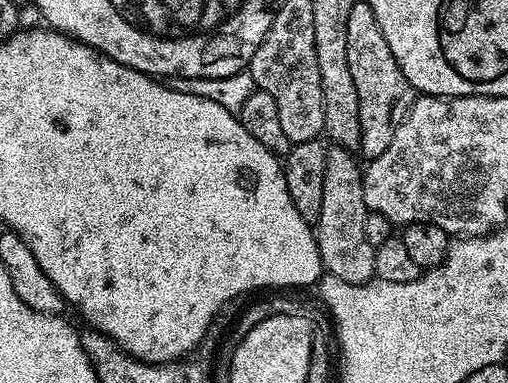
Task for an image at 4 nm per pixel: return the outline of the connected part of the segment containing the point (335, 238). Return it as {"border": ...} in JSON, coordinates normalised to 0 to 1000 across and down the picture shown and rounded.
{"border":[[[654,381],[646,392],[636,454],[632,567],[616,601],[638,710],[671,723],[671,734],[711,744],[738,728],[738,648],[730,642],[726,619],[719,619],[719,567],[726,554],[715,501],[715,446],[691,405],[689,392],[671,384]]]}

